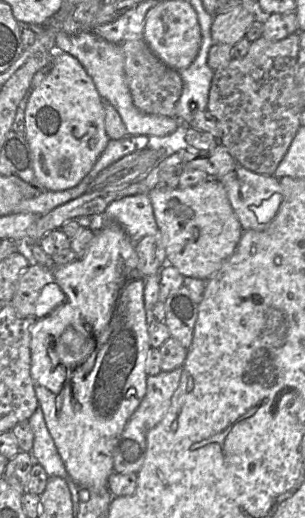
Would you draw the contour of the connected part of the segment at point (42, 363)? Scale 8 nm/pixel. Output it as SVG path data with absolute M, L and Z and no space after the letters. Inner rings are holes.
M108 223L101 230L95 232L95 236L83 257L65 265L55 265L51 256L47 255L39 243L30 246L35 257L35 262L47 267L53 273L55 283L63 292L63 301L47 315L36 319L30 326L30 375L32 378L35 394L39 406L43 412L46 426L53 438L55 447L64 463L67 473L72 480L82 488L105 488L108 487L108 479L113 472L113 451L119 441L120 435L126 423L141 403L146 393L147 374L145 362L150 349L148 325L144 308L144 276L138 269L138 255L133 242L122 227L116 223ZM67 327L74 327L77 331L87 336L81 351L77 354L71 353L60 341L60 336Z

